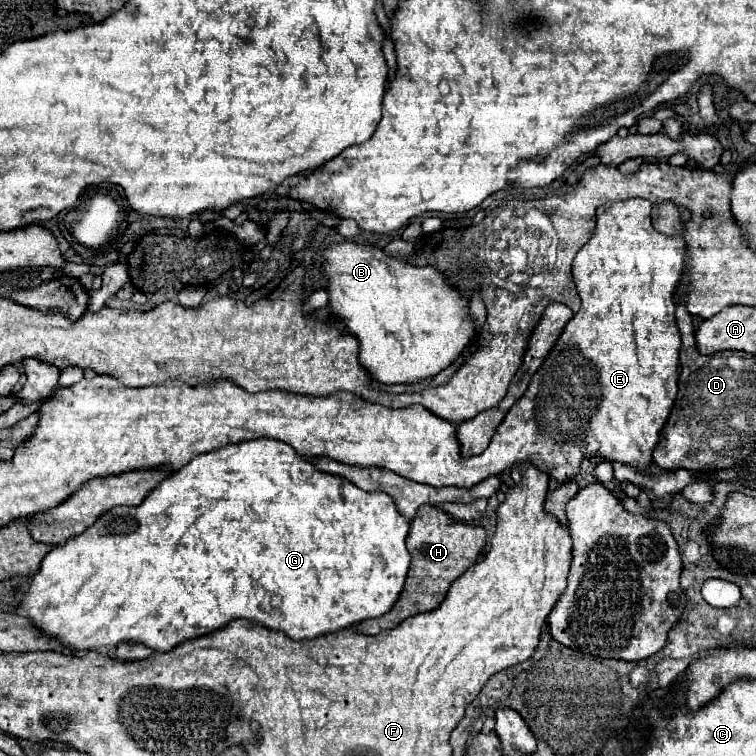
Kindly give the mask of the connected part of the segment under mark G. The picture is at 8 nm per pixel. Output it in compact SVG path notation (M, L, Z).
M256 438L238 444L228 444L214 452L206 452L192 458L180 472L170 474L160 486L156 486L140 506L118 506L112 512L98 518L98 522L90 526L84 534L68 540L62 546L54 546L46 554L40 570L30 578L32 582L28 590L20 592L20 600L24 610L30 614L34 624L40 630L44 630L44 634L58 638L64 646L70 646L74 652L110 650L112 654L120 642L142 642L152 650L168 652L178 644L206 636L236 618L256 620L258 624L270 630L280 630L288 634L292 640L312 640L324 634L338 632L342 628L350 628L362 620L382 616L396 604L410 566L410 554L406 550L408 528L410 522L396 510L396 504L392 502L392 498L388 498L388 494L364 492L346 478L316 470L314 464L298 456L292 446L272 438Z

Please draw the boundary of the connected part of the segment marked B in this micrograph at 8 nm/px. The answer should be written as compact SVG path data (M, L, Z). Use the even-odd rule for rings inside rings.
M360 242L330 244L322 252L322 272L326 278L328 306L334 322L344 324L344 332L358 338L360 366L368 368L374 380L382 384L414 384L434 378L448 368L478 334L468 310L468 298L460 298L454 286L440 278L440 270L418 268L406 260L384 254L382 248Z

